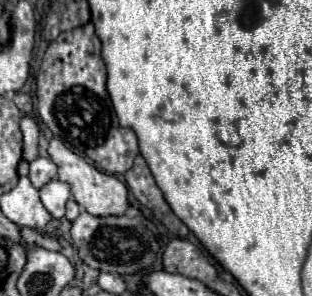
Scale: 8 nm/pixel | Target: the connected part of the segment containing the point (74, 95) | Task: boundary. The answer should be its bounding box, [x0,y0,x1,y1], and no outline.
[37,23,139,173]

